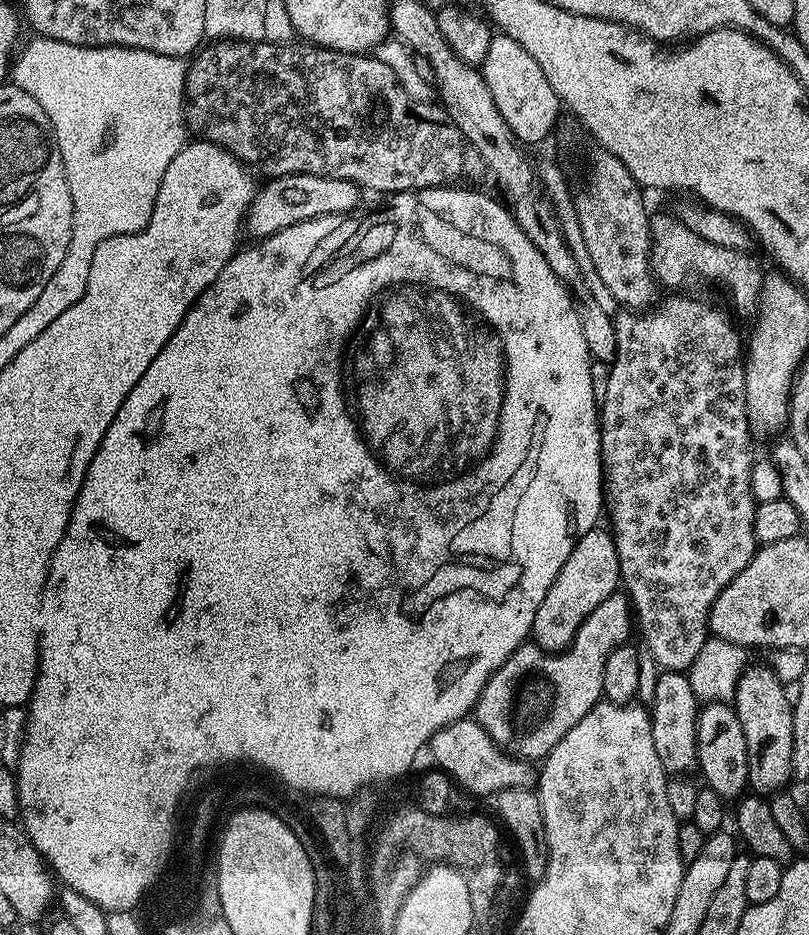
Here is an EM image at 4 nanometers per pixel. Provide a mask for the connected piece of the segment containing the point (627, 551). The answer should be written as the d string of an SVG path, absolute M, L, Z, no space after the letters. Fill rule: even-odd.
M668 294L664 301L661 299L651 310L620 310L615 313L616 359L609 370L606 398L604 403L599 405L598 415L606 512L607 515L608 512L612 515L610 531L616 538L616 549L620 555L623 591L632 602L638 632L644 635L643 647L653 656L658 668L666 672L687 673L698 658L704 641L709 639L708 611L714 606L720 591L752 560L758 545L754 534L757 502L750 490L750 470L754 463L754 455L752 456L754 433L748 423L742 336L740 340L735 326L732 325L733 317L727 311L724 313L722 309L715 308L712 304L703 304L700 300L691 300L688 296L680 295L684 294Z

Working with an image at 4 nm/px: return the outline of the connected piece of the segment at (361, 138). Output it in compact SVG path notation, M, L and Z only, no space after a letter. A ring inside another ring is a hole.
M217 40L208 42L203 45L191 57L188 64L188 73L186 74L186 82L184 83L184 123L188 125L188 131L193 137L201 140L209 140L212 144L216 144L219 148L225 148L230 154L234 154L236 160L241 160L242 163L261 168L265 172L265 177L275 178L277 176L289 176L290 174L314 174L315 176L325 176L326 178L338 178L346 182L354 182L362 190L368 188L372 192L384 192L383 194L395 194L398 192L415 192L421 188L439 188L448 186L453 183L452 180L464 168L464 148L466 150L466 141L460 135L458 126L454 126L454 122L449 118L443 107L437 106L432 102L416 100L402 86L402 82L398 82L398 78L394 78L394 70L390 70L390 66L386 66L386 62L378 62L375 55L372 54L357 54L354 52L333 52L331 48L321 48L319 46L300 46L304 48L295 48L292 44L268 44L269 42L253 42L251 40Z

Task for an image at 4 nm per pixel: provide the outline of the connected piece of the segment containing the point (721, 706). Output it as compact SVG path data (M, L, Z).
M708 702L698 714L698 772L704 775L703 783L732 802L745 795L748 788L748 751L746 734L742 734L742 722L738 722L735 707L728 702Z

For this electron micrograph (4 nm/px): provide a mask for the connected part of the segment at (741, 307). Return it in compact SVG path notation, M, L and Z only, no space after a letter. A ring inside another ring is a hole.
M653 215L648 222L648 229L652 235L652 275L668 290L680 290L683 284L691 280L705 280L708 284L717 284L728 295L732 303L731 311L737 317L757 315L760 306L760 291L764 285L765 269L760 269L758 261L748 252L730 250L726 246L714 246L714 242L706 242L706 238L698 238L694 230L676 219L675 215Z

